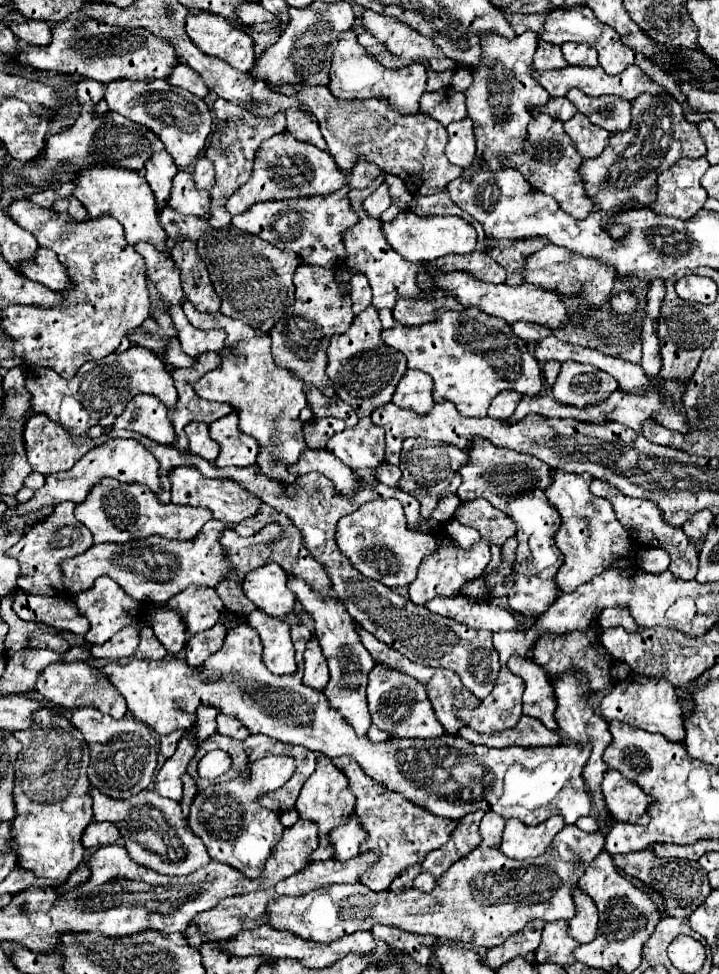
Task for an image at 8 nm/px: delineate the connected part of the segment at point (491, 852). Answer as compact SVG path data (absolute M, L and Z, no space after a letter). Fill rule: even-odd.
M494 812L484 814L482 824L480 824L482 844L474 852L470 852L466 858L452 864L450 870L436 882L436 888L430 894L424 894L418 888L410 888L402 894L394 894L390 890L372 892L370 888L364 888L364 884L360 882L330 884L324 888L312 890L308 894L280 896L278 900L272 900L272 904L268 904L268 926L274 930L292 932L300 938L308 938L316 942L332 942L336 938L342 938L344 934L372 930L376 924L386 924L386 926L396 926L412 934L434 934L438 938L452 940L452 942L464 942L478 948L492 948L492 946L500 946L508 936L520 932L528 922L536 918L544 922L570 920L574 916L572 884L576 886L578 876L584 872L584 868L604 850L604 834L602 832L586 834L576 826L564 826L564 830L556 834L546 854L538 858L528 858L528 860L510 860L499 848L505 823L504 818L496 816Z

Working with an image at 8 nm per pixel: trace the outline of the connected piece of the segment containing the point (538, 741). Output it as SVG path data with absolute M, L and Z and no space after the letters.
M522 716L518 724L510 730L504 730L496 736L484 736L470 728L462 728L460 736L468 740L470 744L484 744L494 748L506 748L506 746L524 746L524 748L536 748L536 746L558 746L562 744L562 736L558 732L552 732L544 728L544 724L536 718Z

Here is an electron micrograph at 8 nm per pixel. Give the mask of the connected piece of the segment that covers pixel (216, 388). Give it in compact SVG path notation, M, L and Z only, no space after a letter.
M188 300L182 302L182 310L186 312L192 326L200 330L224 328L226 340L224 348L220 350L220 368L204 374L196 384L194 390L204 400L224 400L232 404L238 412L238 428L252 436L258 446L256 468L270 480L276 480L284 486L284 494L294 494L294 484L298 476L288 472L288 464L296 464L300 452L304 452L304 422L300 420L300 410L306 406L306 396L302 392L304 382L296 380L296 376L288 374L286 368L274 364L270 354L270 336L252 328L252 324L244 324L242 320L232 320L220 312L216 314L200 314Z

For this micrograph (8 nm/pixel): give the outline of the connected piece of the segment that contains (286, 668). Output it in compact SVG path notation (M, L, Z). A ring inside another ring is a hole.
M254 610L248 616L248 624L258 630L264 646L264 664L276 675L291 674L296 671L295 650L290 636L290 624L266 616Z

